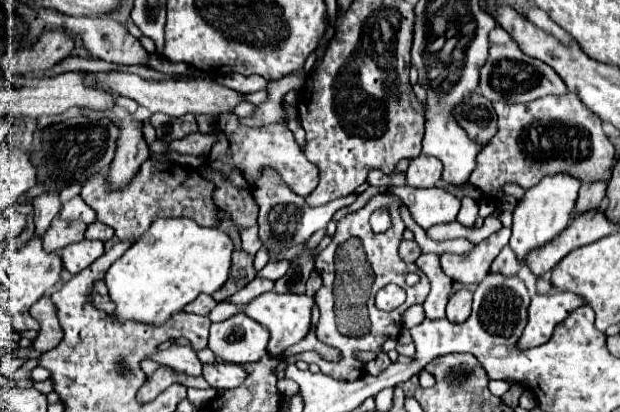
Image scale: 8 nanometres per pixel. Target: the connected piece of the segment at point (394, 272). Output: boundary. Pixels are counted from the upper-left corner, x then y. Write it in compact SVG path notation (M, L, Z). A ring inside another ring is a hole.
M374 195L368 205L356 213L350 213L346 217L342 217L338 221L338 229L336 235L332 239L332 243L318 255L316 259L316 271L322 277L322 287L318 289L318 293L314 295L314 301L320 307L320 321L316 327L316 337L330 345L336 347L342 353L340 361L324 361L316 351L306 351L294 357L288 357L288 363L296 363L296 361L306 361L306 363L318 363L320 371L344 381L354 381L362 375L362 363L354 357L354 351L376 351L380 349L380 345L384 345L384 341L388 337L398 337L400 329L402 329L402 313L416 303L424 303L424 299L428 297L430 291L430 283L428 277L416 267L416 263L404 263L398 255L398 245L402 241L402 233L406 229L402 217L400 217L400 207L402 201L396 195ZM388 205L390 207L390 215L392 215L392 227L386 233L374 233L370 229L370 215L382 207ZM406 271L414 271L420 275L422 281L418 281L418 285L408 287L404 281L404 273ZM388 283L396 283L406 291L406 303L400 305L398 309L386 313L386 311L378 311L374 307L374 297L376 293L388 285Z

